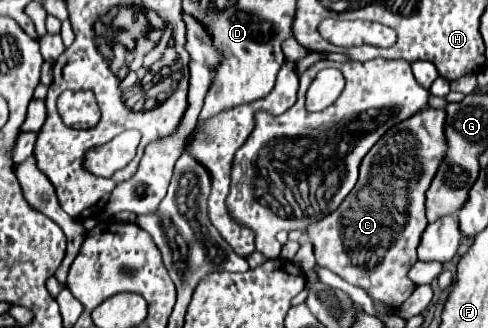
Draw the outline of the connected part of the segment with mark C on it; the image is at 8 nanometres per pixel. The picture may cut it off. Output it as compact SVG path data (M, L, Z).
M426 107L414 117L388 129L386 135L362 159L360 177L356 187L352 189L352 195L348 195L348 199L344 199L344 203L332 215L308 227L308 237L314 243L316 263L320 267L328 267L344 281L350 281L352 285L366 289L372 299L382 301L392 309L402 305L406 297L416 288L416 285L408 279L408 271L416 263L416 247L420 243L420 235L428 225L424 215L426 191L448 149L444 135L444 121L446 121L444 109Z

